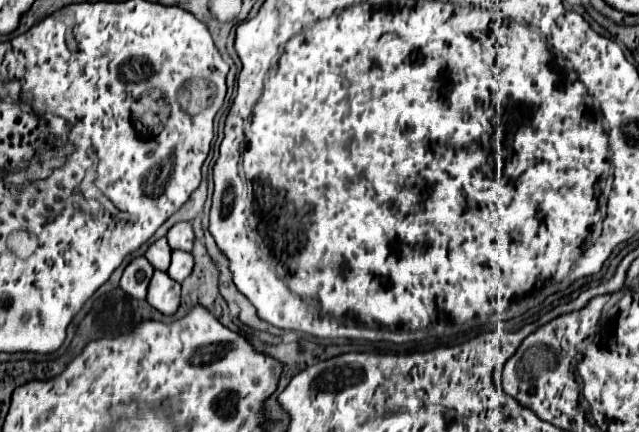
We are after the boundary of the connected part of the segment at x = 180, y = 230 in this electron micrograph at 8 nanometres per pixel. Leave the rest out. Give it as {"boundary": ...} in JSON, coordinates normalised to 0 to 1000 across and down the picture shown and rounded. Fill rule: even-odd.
{"boundary":[[[275,516],[263,544],[260,544],[263,563],[269,576],[282,576],[282,581],[300,581],[304,576],[304,535],[300,535],[300,516]]]}

